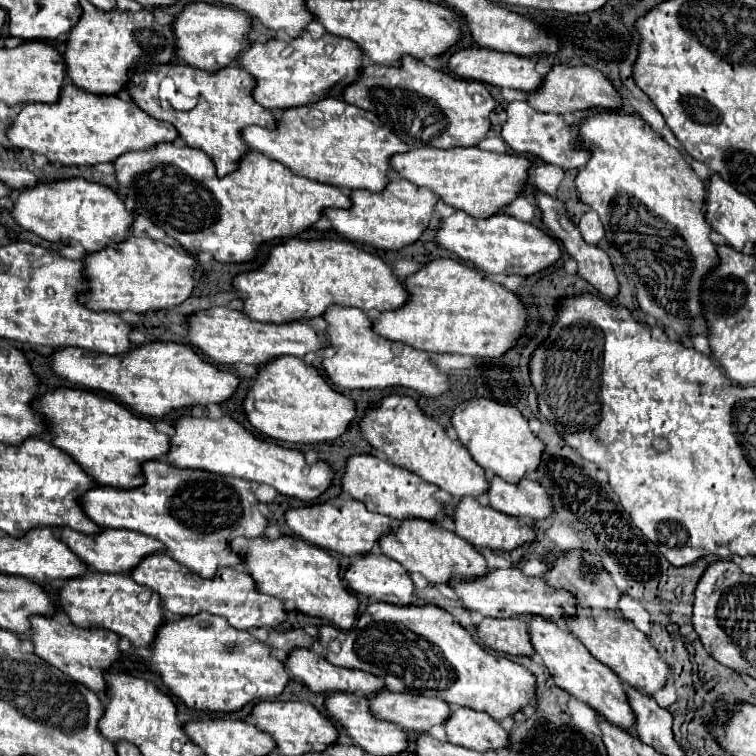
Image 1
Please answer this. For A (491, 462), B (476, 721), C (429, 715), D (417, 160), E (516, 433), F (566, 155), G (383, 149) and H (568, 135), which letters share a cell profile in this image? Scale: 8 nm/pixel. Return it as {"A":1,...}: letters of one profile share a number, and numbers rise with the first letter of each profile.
{"A":1,"B":2,"C":3,"D":4,"E":1,"F":5,"G":6,"H":5}

